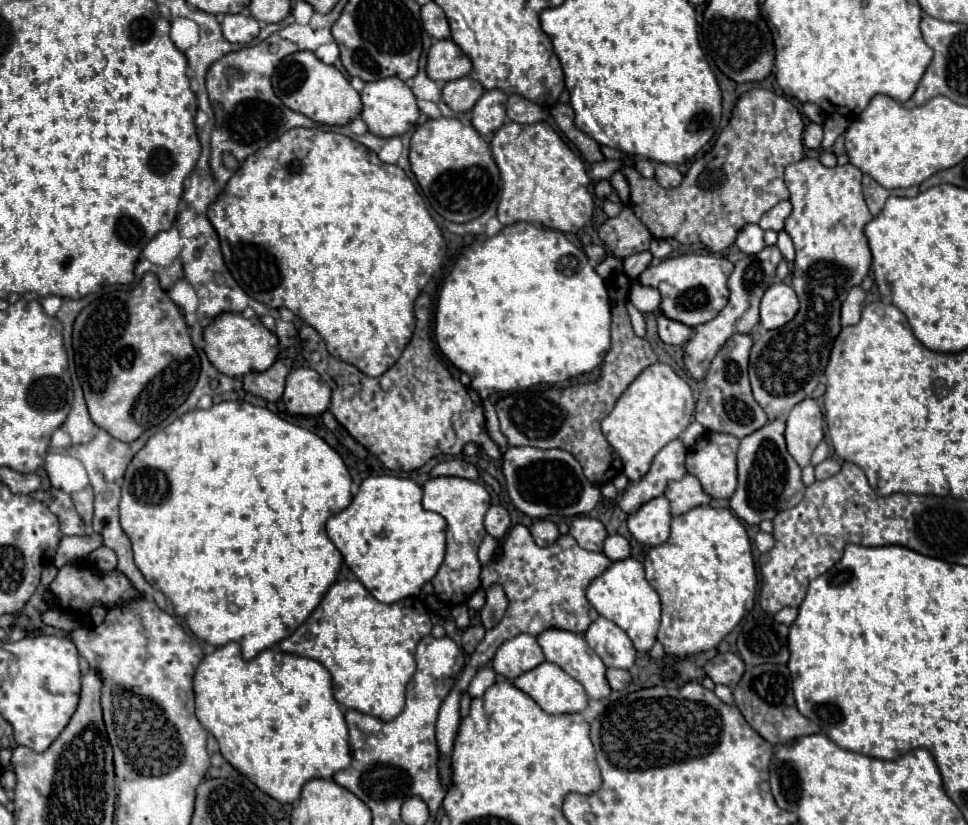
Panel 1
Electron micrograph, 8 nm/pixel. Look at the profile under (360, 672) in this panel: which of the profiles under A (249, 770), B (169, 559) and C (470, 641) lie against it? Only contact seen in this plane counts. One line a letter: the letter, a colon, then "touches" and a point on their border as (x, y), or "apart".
A: touches (322, 665)
B: touches (309, 615)
C: apart

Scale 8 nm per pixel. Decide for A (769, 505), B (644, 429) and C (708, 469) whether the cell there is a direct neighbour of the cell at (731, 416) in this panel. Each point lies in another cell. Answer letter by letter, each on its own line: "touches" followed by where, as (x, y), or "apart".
A: touches (755, 429)
B: touches (695, 407)
C: touches (723, 433)

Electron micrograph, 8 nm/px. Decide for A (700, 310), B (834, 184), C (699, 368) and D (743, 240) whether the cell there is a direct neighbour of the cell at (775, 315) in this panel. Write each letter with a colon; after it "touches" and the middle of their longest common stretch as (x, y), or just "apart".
A: apart
B: touches (796, 312)
C: touches (759, 303)
D: apart

